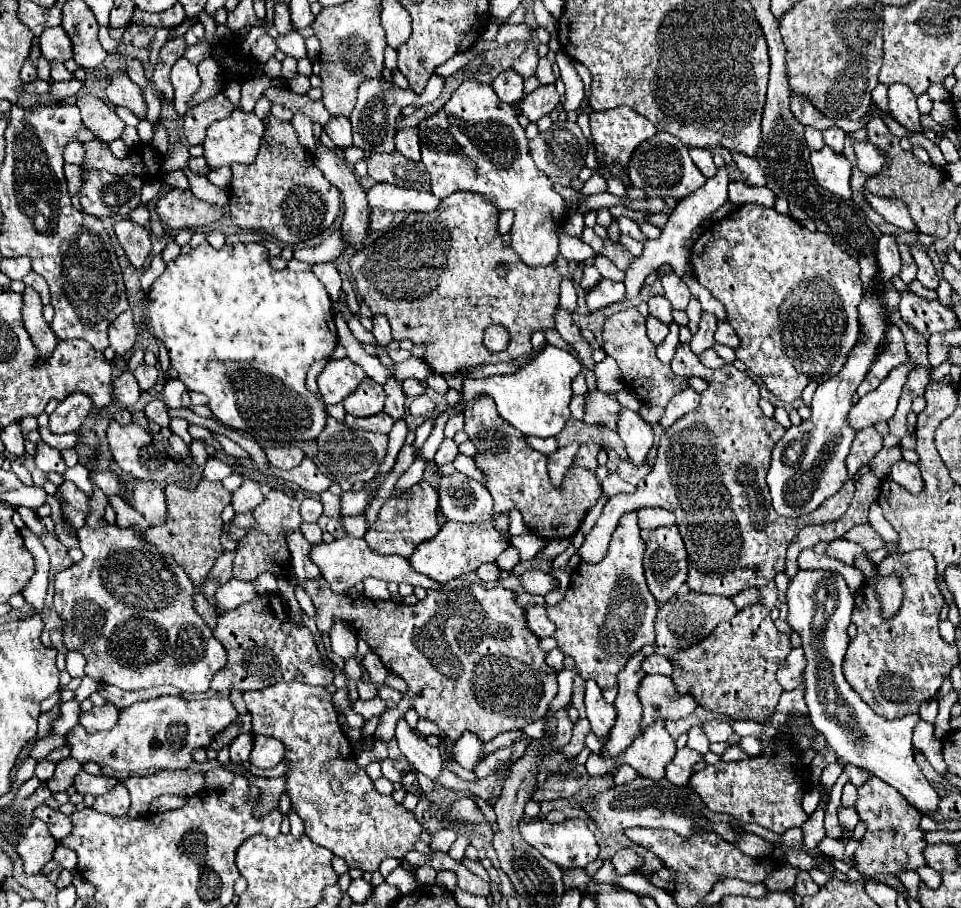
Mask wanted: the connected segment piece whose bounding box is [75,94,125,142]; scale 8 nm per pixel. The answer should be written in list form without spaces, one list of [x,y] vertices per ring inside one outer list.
[[[85,94],[85,96],[79,96],[75,104],[79,106],[79,110],[83,114],[85,128],[89,128],[99,140],[113,142],[121,136],[121,132],[125,128],[123,120],[101,98]]]

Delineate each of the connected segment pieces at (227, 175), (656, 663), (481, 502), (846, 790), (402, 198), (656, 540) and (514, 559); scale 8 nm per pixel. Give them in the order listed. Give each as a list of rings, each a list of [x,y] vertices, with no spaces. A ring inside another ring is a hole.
[[[217,168],[217,170],[211,170],[207,172],[207,180],[213,182],[215,186],[219,188],[229,188],[229,180],[231,180],[231,168]]]
[[[651,654],[643,660],[643,670],[647,674],[663,674],[663,676],[671,676],[673,672],[673,666],[671,662],[665,658],[665,656],[659,656],[659,654]]]
[[[461,472],[443,476],[439,484],[439,506],[447,520],[481,524],[493,518],[493,498],[485,486]]]
[[[846,783],[842,789],[841,804],[844,807],[854,806],[858,797],[857,789],[851,783]]]
[[[375,184],[367,190],[369,212],[375,208],[391,212],[433,212],[439,206],[439,198],[431,192],[405,190],[393,184]]]
[[[675,526],[655,528],[655,530],[641,530],[641,538],[647,544],[645,550],[645,578],[649,584],[651,594],[657,602],[665,604],[671,596],[677,594],[679,586],[687,580],[687,552],[685,544],[679,536],[679,530]]]
[[[509,546],[499,558],[497,558],[497,564],[499,564],[499,568],[501,570],[507,570],[507,572],[511,572],[517,564],[519,564],[519,552],[517,552],[517,548],[513,548],[513,546]]]

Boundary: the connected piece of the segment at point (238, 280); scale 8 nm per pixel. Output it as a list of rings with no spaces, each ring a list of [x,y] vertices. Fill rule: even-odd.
[[[255,242],[225,244],[221,250],[215,250],[209,244],[201,244],[201,246],[193,248],[191,252],[179,254],[175,260],[171,260],[167,264],[165,272],[151,284],[151,290],[145,296],[145,304],[143,304],[143,324],[151,336],[155,336],[157,340],[161,340],[165,344],[169,358],[171,358],[171,366],[179,372],[179,380],[187,386],[187,390],[205,394],[209,398],[209,408],[211,408],[213,416],[219,422],[223,422],[225,426],[247,432],[253,438],[257,438],[261,442],[271,442],[271,444],[297,444],[303,440],[315,440],[319,436],[319,432],[323,432],[323,424],[327,422],[325,404],[319,394],[311,394],[305,388],[305,374],[313,362],[329,358],[333,354],[333,350],[337,346],[337,328],[333,322],[331,298],[329,298],[325,286],[317,280],[317,276],[313,272],[293,272],[289,268],[285,268],[285,270],[271,268],[269,252],[263,244],[255,244]],[[289,396],[299,398],[299,404],[293,406]]]

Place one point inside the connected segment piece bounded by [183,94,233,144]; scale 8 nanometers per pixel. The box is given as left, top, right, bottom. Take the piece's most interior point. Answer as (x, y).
(197, 120)

